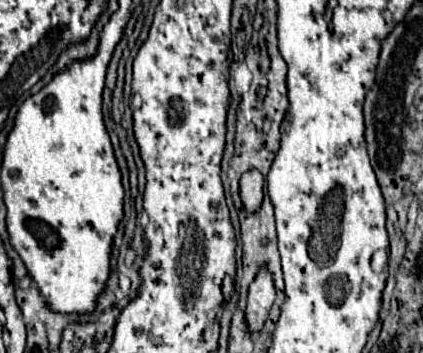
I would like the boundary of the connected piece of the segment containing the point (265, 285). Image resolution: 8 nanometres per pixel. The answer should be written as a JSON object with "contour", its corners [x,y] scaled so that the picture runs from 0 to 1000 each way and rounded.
{"contour":[[[629,751],[615,756],[615,768],[605,773],[600,796],[591,802],[586,819],[586,847],[582,847],[582,926],[591,943],[610,943],[624,932],[624,915],[634,904],[634,881],[648,858],[652,841],[652,813],[648,813],[648,790],[643,773]]]}

